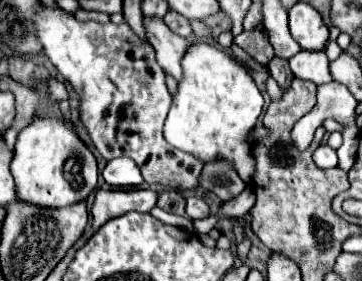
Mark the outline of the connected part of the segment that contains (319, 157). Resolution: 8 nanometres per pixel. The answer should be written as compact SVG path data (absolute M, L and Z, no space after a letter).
M321 144L315 152L313 152L313 162L317 164L317 168L327 170L327 168L335 168L337 166L337 152L333 148L329 148L327 144Z

